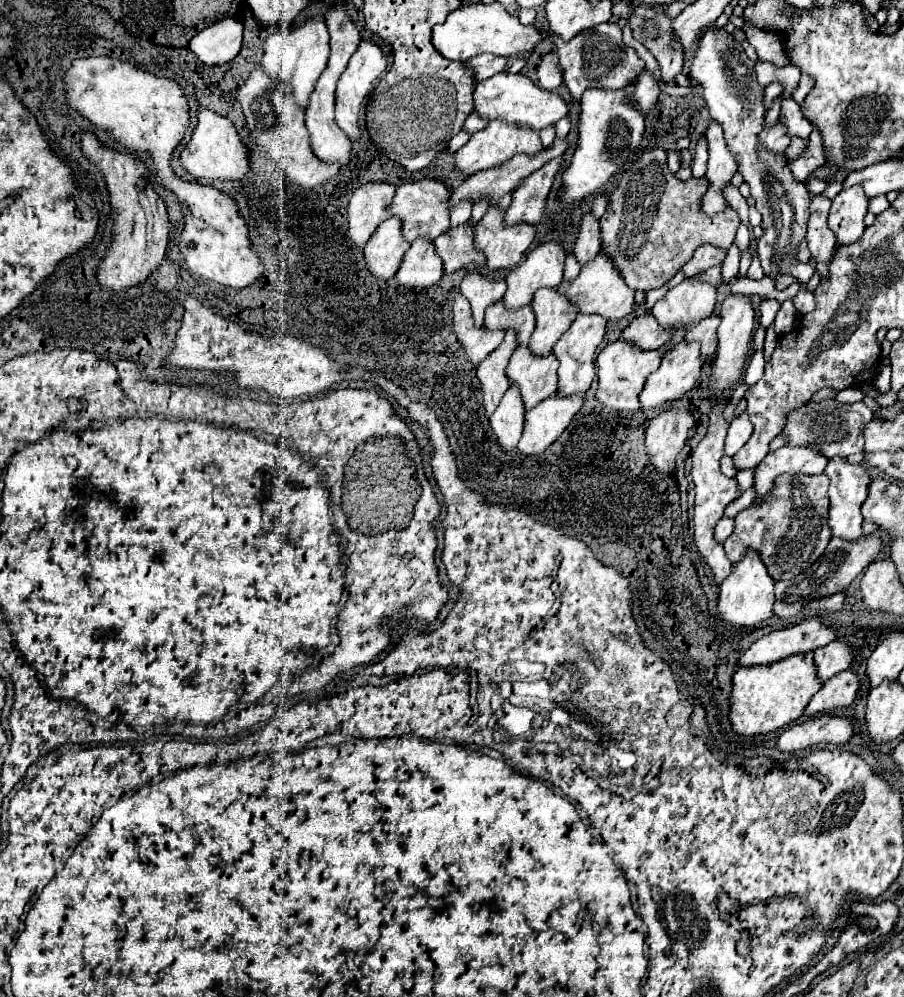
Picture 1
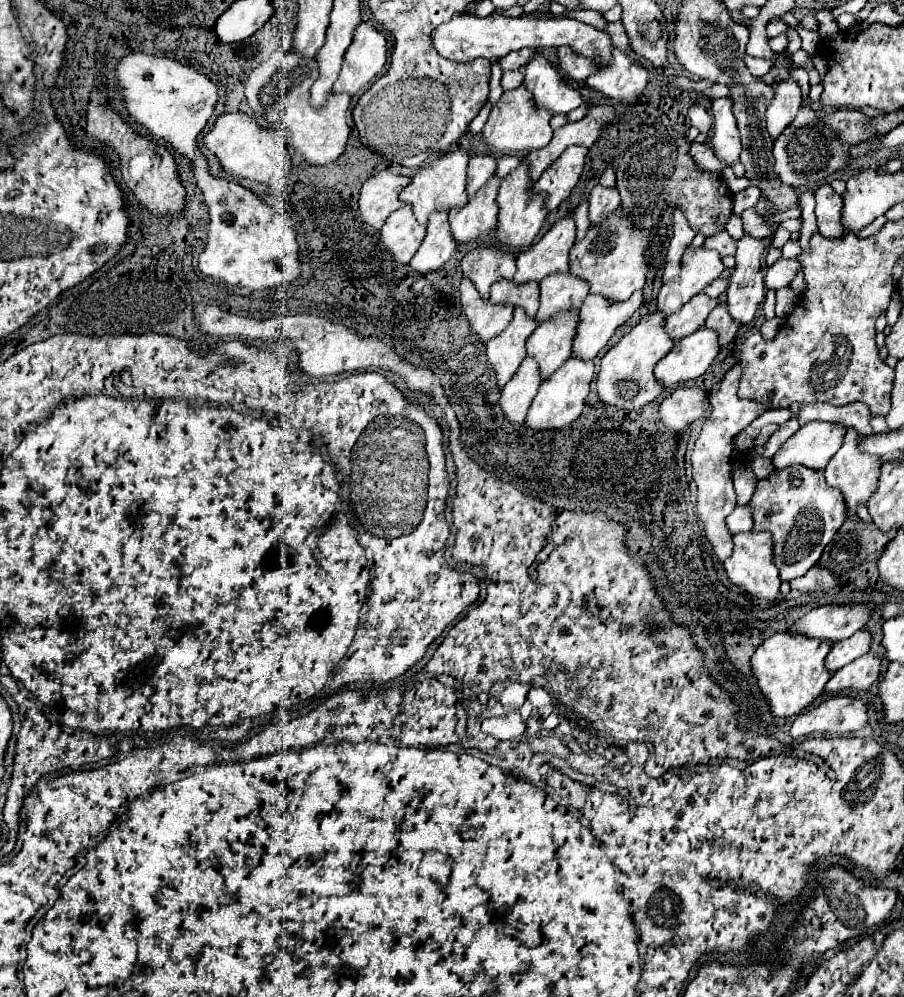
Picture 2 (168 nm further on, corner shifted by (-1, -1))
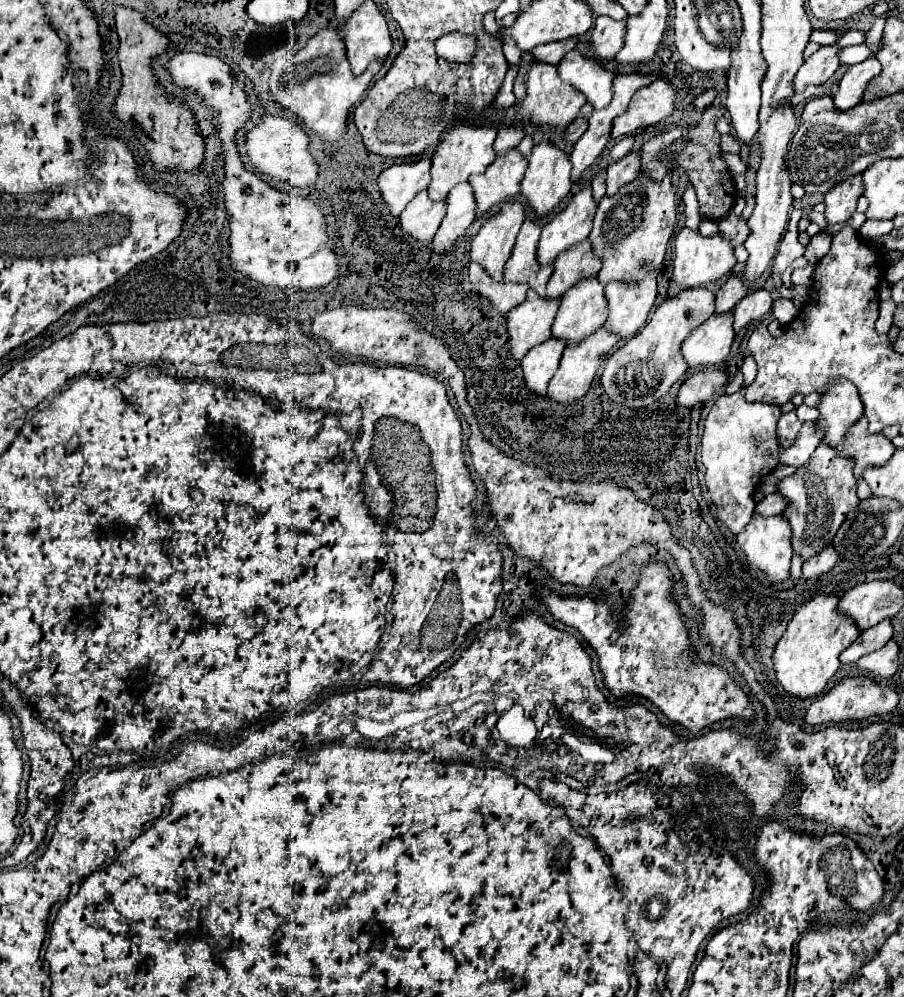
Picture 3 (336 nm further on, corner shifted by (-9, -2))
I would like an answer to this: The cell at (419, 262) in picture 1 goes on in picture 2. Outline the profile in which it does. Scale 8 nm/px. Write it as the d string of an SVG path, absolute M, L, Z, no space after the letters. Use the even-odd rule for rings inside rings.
M437 211L429 215L427 235L419 247L419 251L411 259L411 269L417 273L431 273L441 269L449 257L455 253L457 243L449 233L449 221L445 211Z

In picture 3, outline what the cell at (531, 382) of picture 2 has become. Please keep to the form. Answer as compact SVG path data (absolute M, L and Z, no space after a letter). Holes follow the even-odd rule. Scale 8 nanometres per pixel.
M549 338L541 346L535 346L521 362L521 368L525 374L525 384L533 394L537 394L541 398L545 396L547 384L553 378L553 374L557 372L563 348L565 348L565 342Z

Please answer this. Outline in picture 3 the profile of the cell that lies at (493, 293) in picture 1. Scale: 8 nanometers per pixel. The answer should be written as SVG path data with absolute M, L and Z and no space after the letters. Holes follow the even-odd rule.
M507 202L499 214L489 218L471 244L471 262L479 264L491 280L501 282L503 266L509 260L519 228L525 222L523 206Z

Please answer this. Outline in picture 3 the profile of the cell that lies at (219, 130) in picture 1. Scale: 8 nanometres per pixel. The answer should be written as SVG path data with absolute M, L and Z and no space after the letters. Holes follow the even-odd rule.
M267 114L259 124L251 128L251 132L245 134L245 150L253 168L257 168L261 174L267 174L275 180L285 180L293 186L311 186L317 178L317 164L309 156L307 146L309 138L305 130L281 116Z

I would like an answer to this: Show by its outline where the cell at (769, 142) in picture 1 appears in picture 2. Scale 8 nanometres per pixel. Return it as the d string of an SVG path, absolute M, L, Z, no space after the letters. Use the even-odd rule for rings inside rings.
M795 79L779 81L775 87L775 95L767 105L767 131L773 139L781 135L781 131L795 119L801 105L801 87Z

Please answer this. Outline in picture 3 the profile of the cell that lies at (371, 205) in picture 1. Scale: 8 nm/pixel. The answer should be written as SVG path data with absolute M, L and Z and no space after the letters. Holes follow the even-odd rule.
M423 158L413 164L399 164L383 170L377 178L381 198L387 206L397 206L397 216L403 208L429 186L431 160Z

